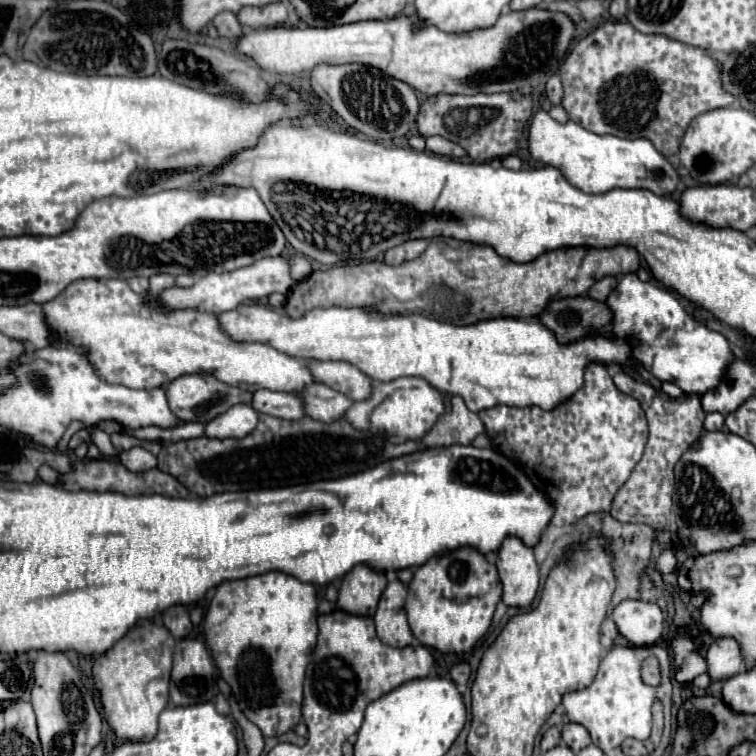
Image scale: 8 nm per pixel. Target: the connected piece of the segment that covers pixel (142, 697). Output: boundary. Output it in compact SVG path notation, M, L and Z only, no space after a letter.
M141 621L129 635L117 641L105 655L95 657L93 677L101 695L105 719L117 741L145 743L157 733L157 717L169 701L169 675L175 639L163 625Z

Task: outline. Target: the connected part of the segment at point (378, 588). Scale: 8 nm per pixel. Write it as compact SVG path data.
M357 565L343 577L337 607L353 615L373 617L385 585L387 579L383 573L375 573L365 565Z

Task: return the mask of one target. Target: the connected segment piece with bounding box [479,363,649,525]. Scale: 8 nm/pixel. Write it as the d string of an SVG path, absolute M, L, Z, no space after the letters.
M589 365L585 385L553 411L497 405L479 413L493 447L523 467L533 485L555 505L553 525L569 525L589 513L609 513L617 491L643 455L649 431L639 401L619 391L603 365Z

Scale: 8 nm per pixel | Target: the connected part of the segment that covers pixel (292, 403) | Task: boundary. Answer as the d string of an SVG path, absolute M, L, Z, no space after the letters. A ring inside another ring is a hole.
M255 391L253 409L279 419L301 419L305 415L305 403L299 395L279 393L279 391Z

